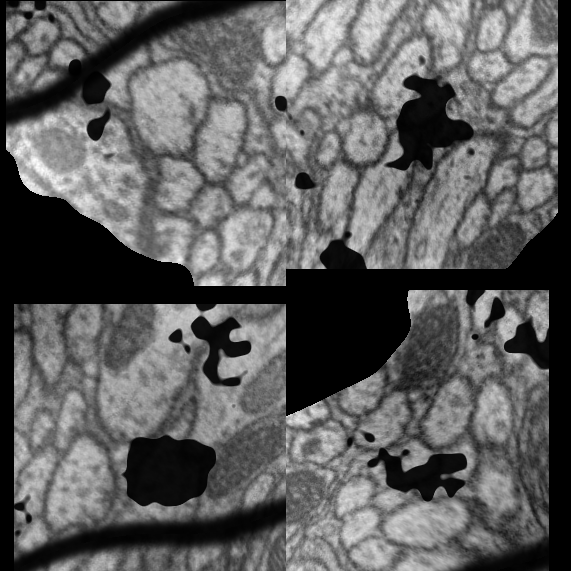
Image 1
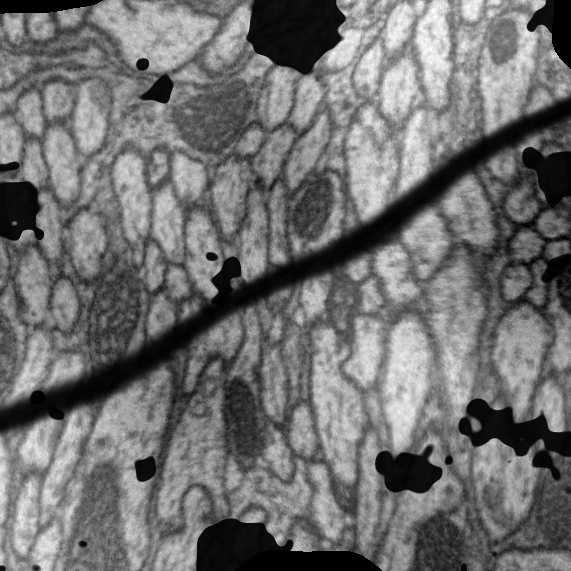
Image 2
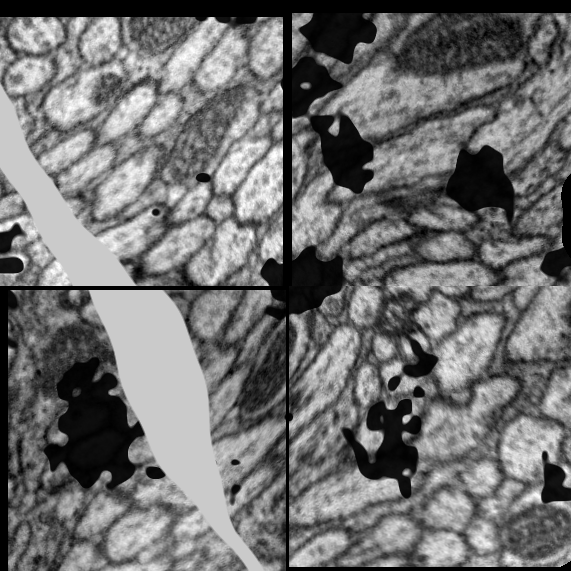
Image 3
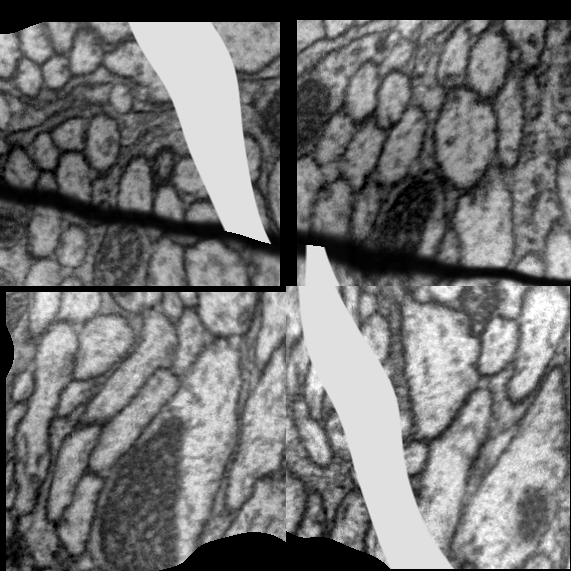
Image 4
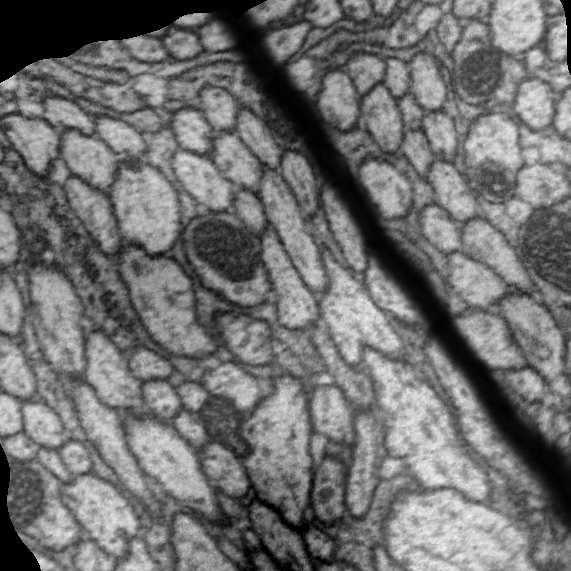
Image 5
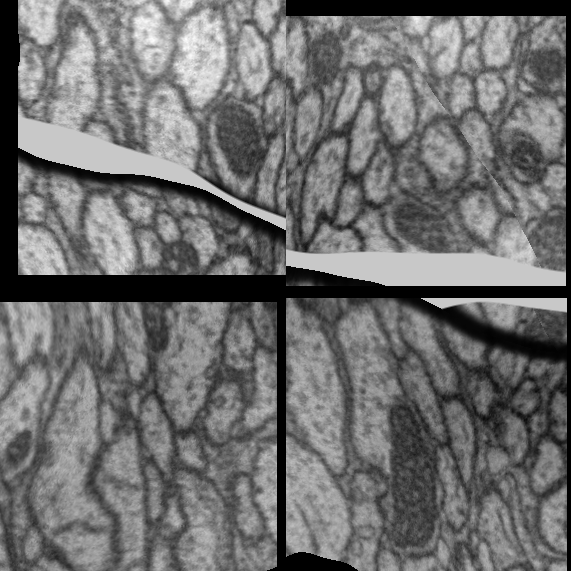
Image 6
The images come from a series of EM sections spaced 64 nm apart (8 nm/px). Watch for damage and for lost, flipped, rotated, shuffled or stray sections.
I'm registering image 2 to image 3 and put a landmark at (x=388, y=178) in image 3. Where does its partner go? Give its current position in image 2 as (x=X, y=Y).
(x=220, y=405)

